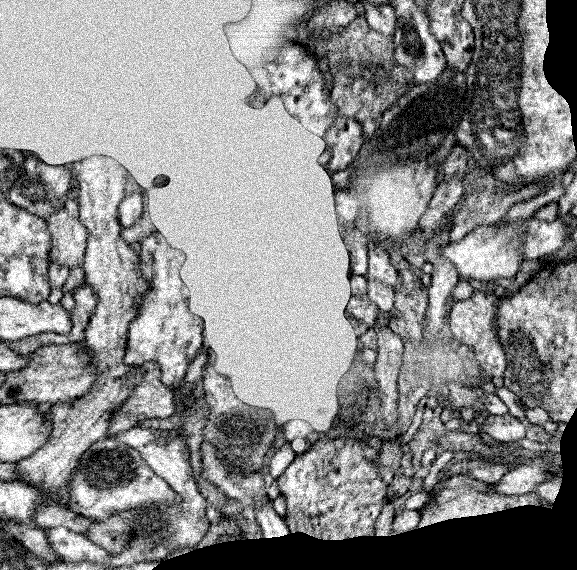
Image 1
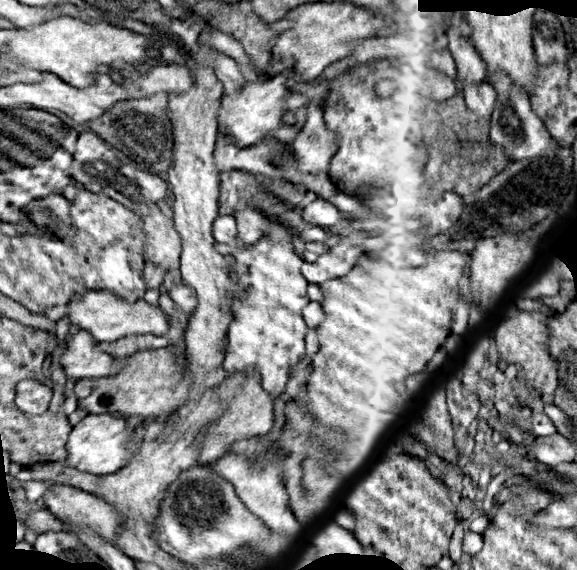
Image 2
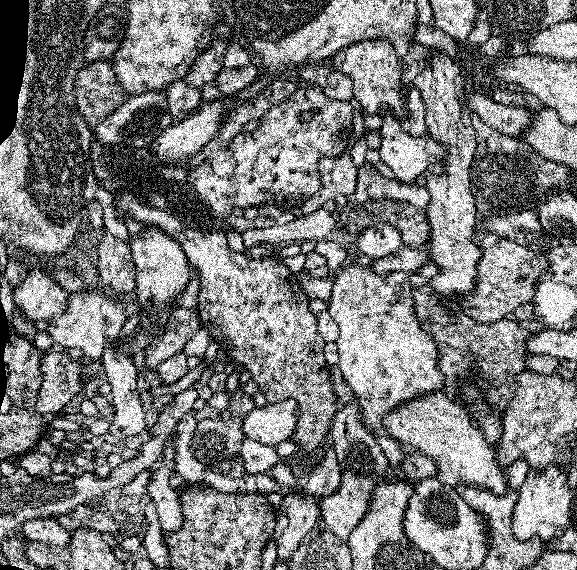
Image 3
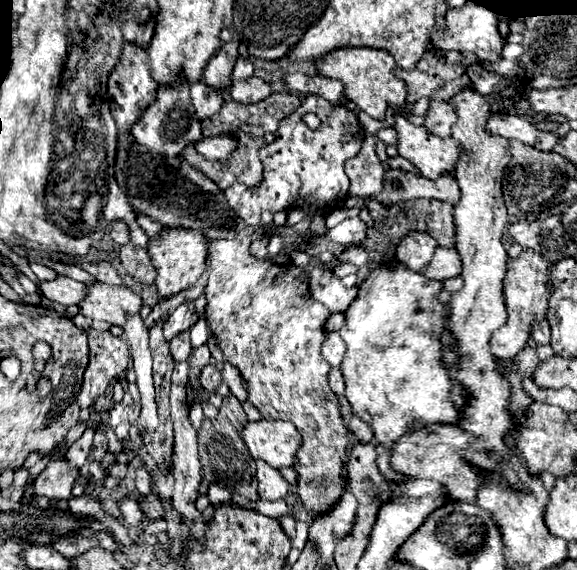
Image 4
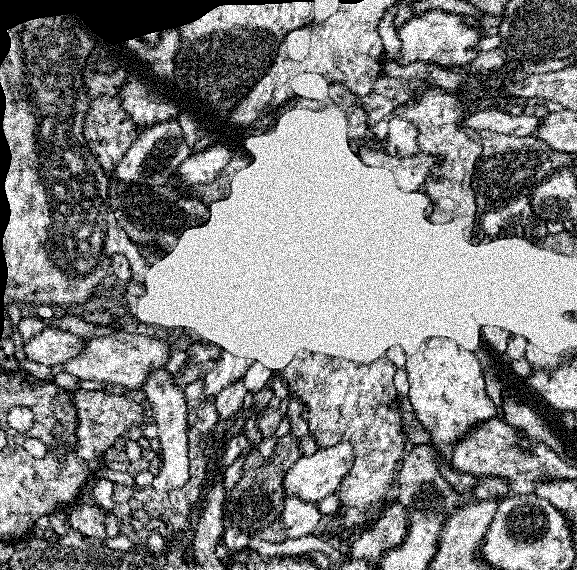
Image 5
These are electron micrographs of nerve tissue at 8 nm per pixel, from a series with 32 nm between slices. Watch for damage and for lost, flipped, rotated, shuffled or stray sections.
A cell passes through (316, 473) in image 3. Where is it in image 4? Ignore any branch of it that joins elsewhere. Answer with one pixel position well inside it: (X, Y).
(324, 532)

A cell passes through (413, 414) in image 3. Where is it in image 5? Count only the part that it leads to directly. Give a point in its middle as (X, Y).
(495, 449)

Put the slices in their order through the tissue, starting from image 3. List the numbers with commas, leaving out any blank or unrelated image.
3, 5, 4, 2, 1

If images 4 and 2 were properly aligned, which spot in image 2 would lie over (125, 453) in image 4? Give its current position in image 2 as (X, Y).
(495, 422)

